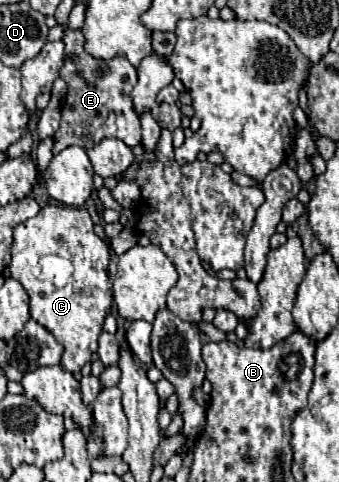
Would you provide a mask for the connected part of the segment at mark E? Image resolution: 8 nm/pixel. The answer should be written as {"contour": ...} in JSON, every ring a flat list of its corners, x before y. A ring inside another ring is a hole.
{"contour":[[66,29,62,41,66,49,60,77,66,81,68,93,62,105,60,129,54,133,52,153,58,155,62,149,70,145,90,149,104,137,122,139,128,147,138,145,142,139,142,129,140,129,140,117,134,113,134,103,130,97,132,87,136,83,136,67,124,57,102,61,92,55,86,55,82,31]]}

